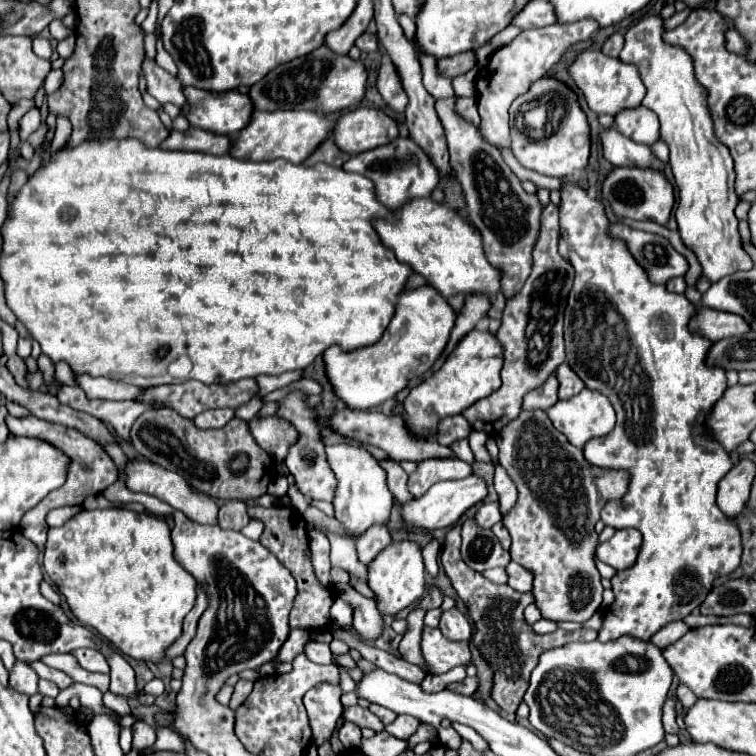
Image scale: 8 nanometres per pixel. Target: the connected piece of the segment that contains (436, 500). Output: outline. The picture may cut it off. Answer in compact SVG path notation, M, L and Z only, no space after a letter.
M467 476L463 480L447 480L435 484L427 494L421 498L415 498L407 504L403 504L403 520L407 526L417 526L425 530L435 530L435 528L447 528L453 526L465 510L475 506L477 502L483 502L487 498L487 484L479 476Z

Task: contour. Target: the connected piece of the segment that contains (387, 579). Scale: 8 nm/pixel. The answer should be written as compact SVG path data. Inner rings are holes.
M399 540L389 544L371 560L369 568L369 588L377 596L377 608L383 614L397 614L399 610L415 604L425 592L425 564L421 556L421 546L413 540ZM393 600L393 602L391 602Z

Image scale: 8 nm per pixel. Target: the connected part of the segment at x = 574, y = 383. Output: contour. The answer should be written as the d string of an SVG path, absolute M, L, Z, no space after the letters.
M565 362L557 368L557 378L559 378L559 400L567 400L585 388L583 380Z

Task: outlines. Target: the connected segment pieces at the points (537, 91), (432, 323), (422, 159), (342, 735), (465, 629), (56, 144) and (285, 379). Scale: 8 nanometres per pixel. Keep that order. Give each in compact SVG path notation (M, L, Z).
M551 76L531 82L529 90L517 96L509 106L509 124L511 150L525 168L545 176L569 178L587 166L591 154L589 122L579 106L577 92L565 82Z
M431 286L405 290L399 296L391 324L377 344L351 352L343 352L339 346L331 346L323 354L325 374L333 386L333 392L351 410L367 410L383 404L389 398L395 398L397 392L409 386L413 374L419 378L435 364L435 360L445 350L453 324L453 308Z
M397 136L393 142L385 146L351 156L343 164L343 168L347 172L357 172L373 180L377 196L383 204L409 204L411 200L417 200L417 198L431 198L431 192L439 184L437 166L433 164L431 156L415 140L411 140L411 136L407 138Z
M345 722L345 724L341 726L341 730L339 730L339 740L343 742L343 746L345 746L347 750L359 748L359 746L361 746L361 740L363 740L361 728L359 728L357 724L353 724L353 722Z
M451 608L441 614L439 630L451 640L469 640L471 638L471 624L459 608Z
M59 116L59 118L57 118L57 130L55 130L55 138L53 138L51 150L63 148L65 140L69 138L69 134L71 134L71 124L69 124L69 120L63 118L63 116Z
M289 372L289 374L281 374L281 376L259 376L259 394L257 396L265 396L277 388L283 388L295 380L301 378L301 372Z

